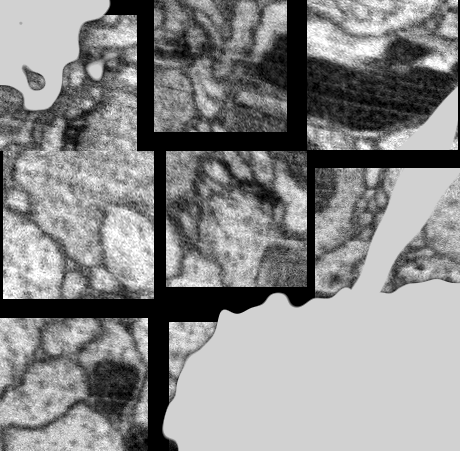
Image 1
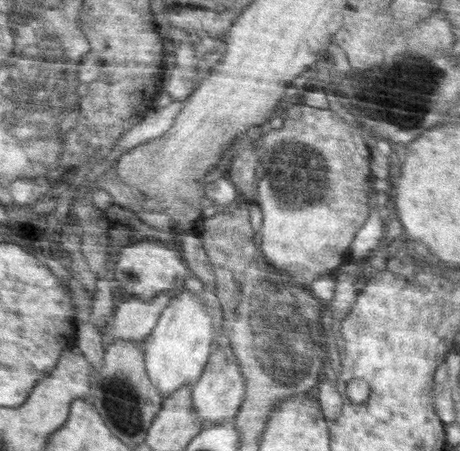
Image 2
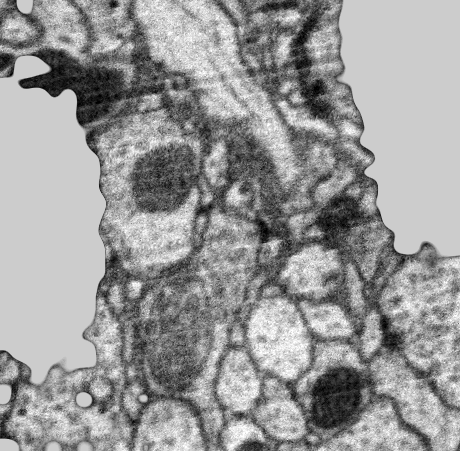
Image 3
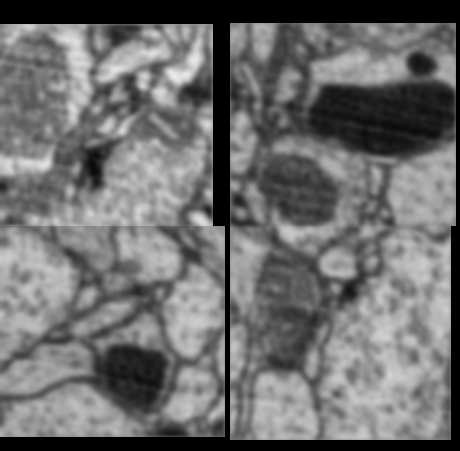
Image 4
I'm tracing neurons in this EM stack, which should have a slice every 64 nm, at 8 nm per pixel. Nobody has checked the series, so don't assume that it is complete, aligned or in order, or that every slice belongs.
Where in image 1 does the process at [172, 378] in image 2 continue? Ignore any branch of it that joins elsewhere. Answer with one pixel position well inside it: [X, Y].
[188, 339]

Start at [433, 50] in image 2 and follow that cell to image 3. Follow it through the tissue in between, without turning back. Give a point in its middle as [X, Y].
[15, 28]

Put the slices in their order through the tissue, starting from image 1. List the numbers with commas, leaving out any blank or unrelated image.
1, 4, 3, 2

